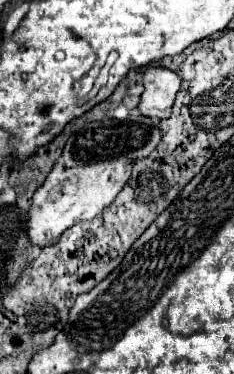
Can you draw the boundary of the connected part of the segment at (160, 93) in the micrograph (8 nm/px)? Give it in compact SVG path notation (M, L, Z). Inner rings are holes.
M148 67L144 71L144 93L140 99L140 113L146 117L168 119L180 85L182 81L178 73L166 67Z

